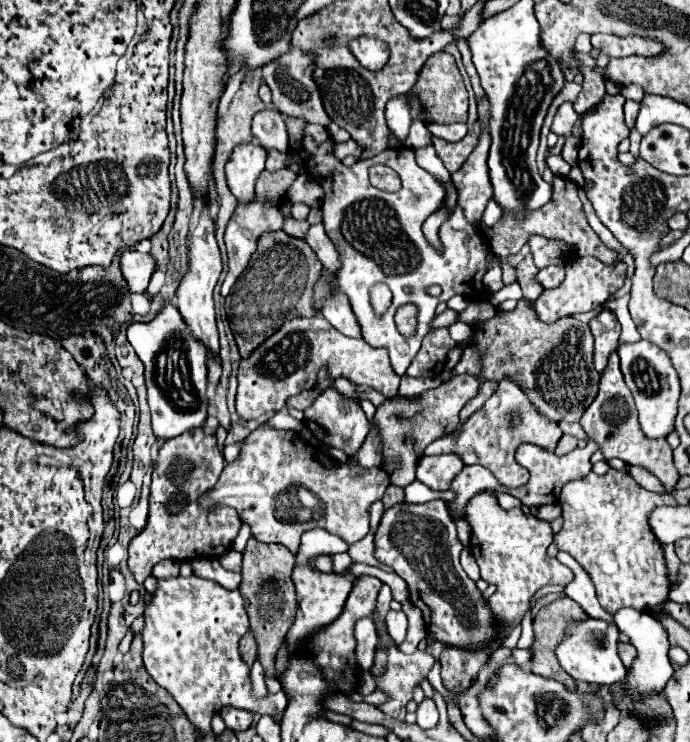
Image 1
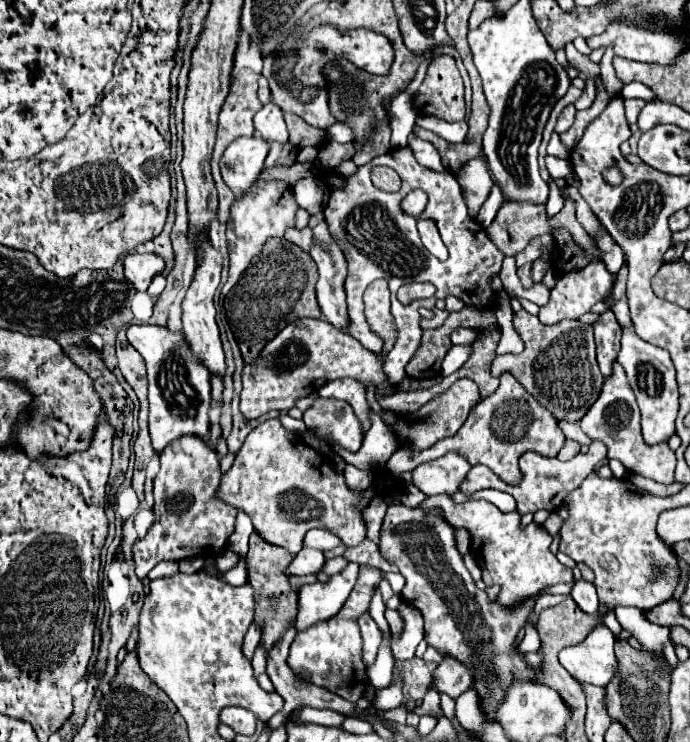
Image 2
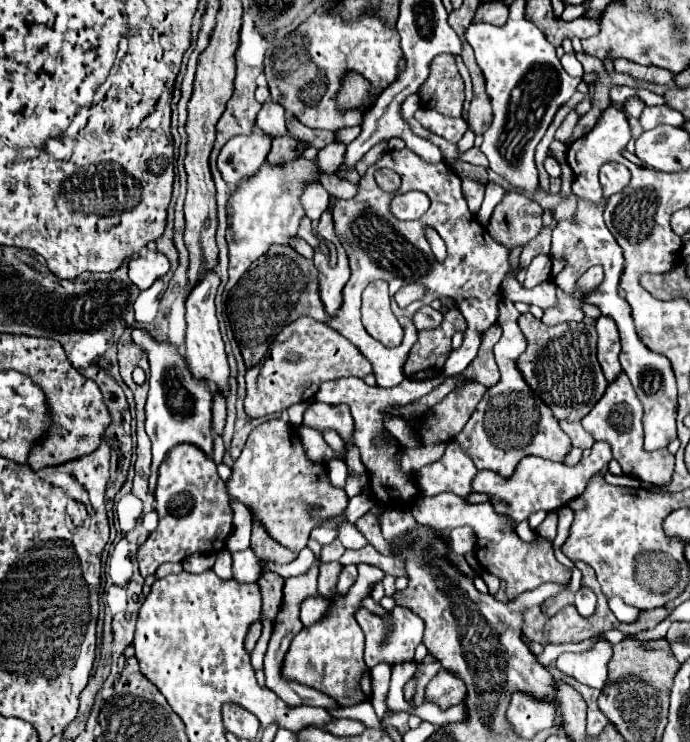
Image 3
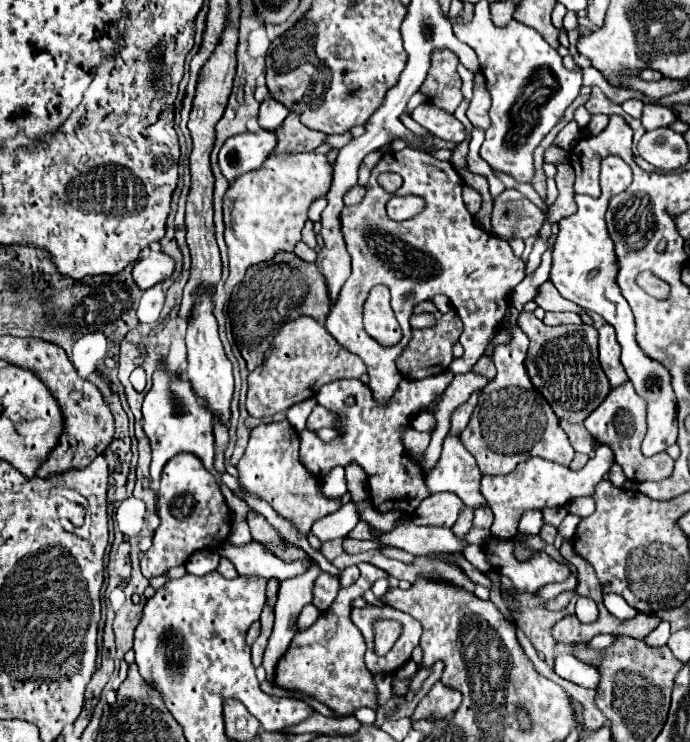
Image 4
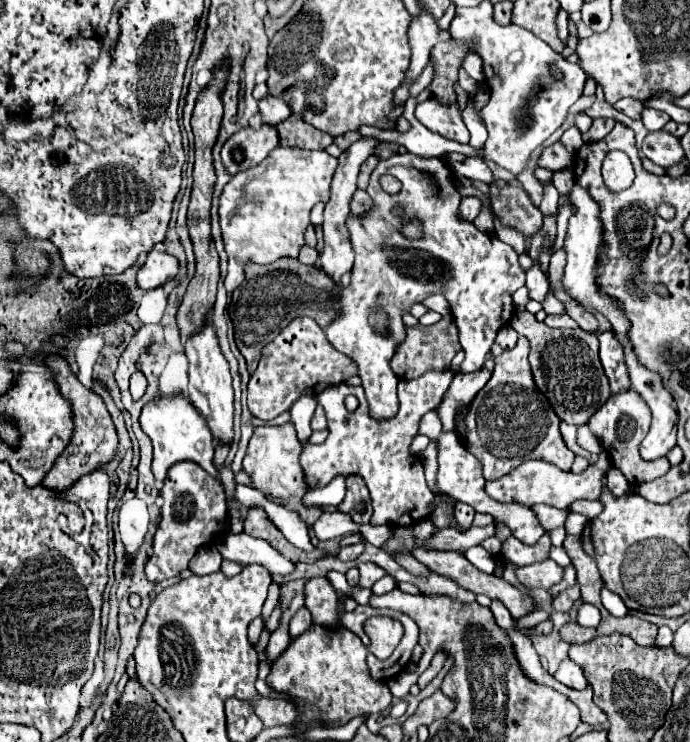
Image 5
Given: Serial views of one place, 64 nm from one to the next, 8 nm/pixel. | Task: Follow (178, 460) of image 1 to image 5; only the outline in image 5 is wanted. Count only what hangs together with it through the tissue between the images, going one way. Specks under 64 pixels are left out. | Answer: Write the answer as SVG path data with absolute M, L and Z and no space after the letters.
M180 462L170 468L162 488L162 500L162 520L154 534L154 556L146 562L146 578L154 584L174 578L186 570L188 562L200 546L224 534L228 518L222 482L218 478L212 478L194 462Z

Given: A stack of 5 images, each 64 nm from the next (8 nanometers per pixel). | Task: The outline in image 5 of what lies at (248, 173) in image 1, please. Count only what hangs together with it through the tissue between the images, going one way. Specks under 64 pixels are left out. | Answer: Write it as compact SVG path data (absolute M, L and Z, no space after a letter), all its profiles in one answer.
M262 124L258 130L248 126L248 128L238 130L234 136L230 136L230 140L226 140L226 144L222 146L222 162L230 174L236 174L240 170L260 164L270 154L270 150L276 146L278 146L278 130L274 126Z

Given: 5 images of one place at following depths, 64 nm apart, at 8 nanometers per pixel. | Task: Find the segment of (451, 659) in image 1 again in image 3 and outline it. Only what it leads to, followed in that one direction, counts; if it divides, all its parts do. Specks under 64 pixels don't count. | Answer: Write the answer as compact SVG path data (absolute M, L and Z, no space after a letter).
M440 670L440 674L426 688L426 700L438 704L440 710L448 710L450 706L460 704L464 694L466 694L464 682L446 670Z

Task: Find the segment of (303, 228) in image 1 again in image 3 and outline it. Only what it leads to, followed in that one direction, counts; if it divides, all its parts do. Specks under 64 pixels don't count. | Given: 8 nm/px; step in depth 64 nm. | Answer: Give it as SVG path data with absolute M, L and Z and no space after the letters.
M298 236L290 240L290 246L292 246L298 254L302 254L304 258L312 258L312 256L314 256L314 248L310 248L310 246L308 246L302 238L298 238Z

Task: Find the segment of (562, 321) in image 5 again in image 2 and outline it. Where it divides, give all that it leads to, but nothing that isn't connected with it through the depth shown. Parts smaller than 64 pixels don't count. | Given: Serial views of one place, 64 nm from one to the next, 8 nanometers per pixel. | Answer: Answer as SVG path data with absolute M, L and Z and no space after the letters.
M590 262L584 270L578 270L578 272L570 272L568 276L562 276L556 286L552 288L552 294L550 294L550 302L546 306L540 308L540 322L542 324L558 324L560 320L566 320L566 318L580 318L582 314L586 314L596 302L600 302L608 292L610 288L614 286L616 282L616 276L612 276L606 266L602 262Z

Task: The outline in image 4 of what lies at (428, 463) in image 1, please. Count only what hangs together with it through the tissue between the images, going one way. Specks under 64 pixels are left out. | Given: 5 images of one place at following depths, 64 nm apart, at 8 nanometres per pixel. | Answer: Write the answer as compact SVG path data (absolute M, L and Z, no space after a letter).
M448 434L442 444L442 456L436 468L426 474L426 486L432 494L436 492L452 492L466 506L480 508L488 506L486 498L480 492L482 474L474 456L462 446L458 436Z

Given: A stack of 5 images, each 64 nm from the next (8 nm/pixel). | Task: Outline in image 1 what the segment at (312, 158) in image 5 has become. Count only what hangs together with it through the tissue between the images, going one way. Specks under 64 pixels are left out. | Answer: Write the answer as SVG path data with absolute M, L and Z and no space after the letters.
M254 198L252 202L248 204L238 204L238 208L234 210L234 216L230 218L228 226L226 226L226 248L228 248L228 276L222 284L222 296L228 296L230 288L234 286L234 282L238 280L238 276L246 270L256 246L258 246L258 240L260 240L260 234L264 232L276 232L276 230L282 230L284 226L284 212L282 212L282 202L280 200L278 204L262 204L258 198Z

